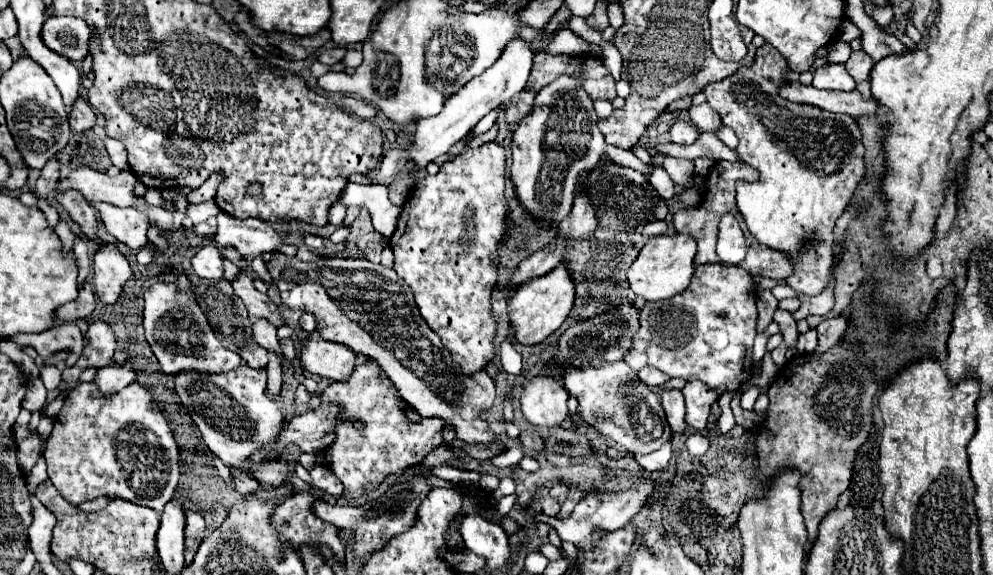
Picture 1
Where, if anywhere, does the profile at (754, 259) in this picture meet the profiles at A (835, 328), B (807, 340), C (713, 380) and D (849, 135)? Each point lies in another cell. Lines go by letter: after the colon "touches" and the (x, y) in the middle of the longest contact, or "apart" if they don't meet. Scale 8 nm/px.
A: apart
B: apart
C: touches (746, 270)
D: touches (772, 248)

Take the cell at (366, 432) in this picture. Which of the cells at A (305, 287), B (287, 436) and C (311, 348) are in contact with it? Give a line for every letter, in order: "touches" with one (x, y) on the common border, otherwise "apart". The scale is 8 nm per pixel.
A: touches (389, 378)
B: touches (334, 424)
C: touches (348, 377)

